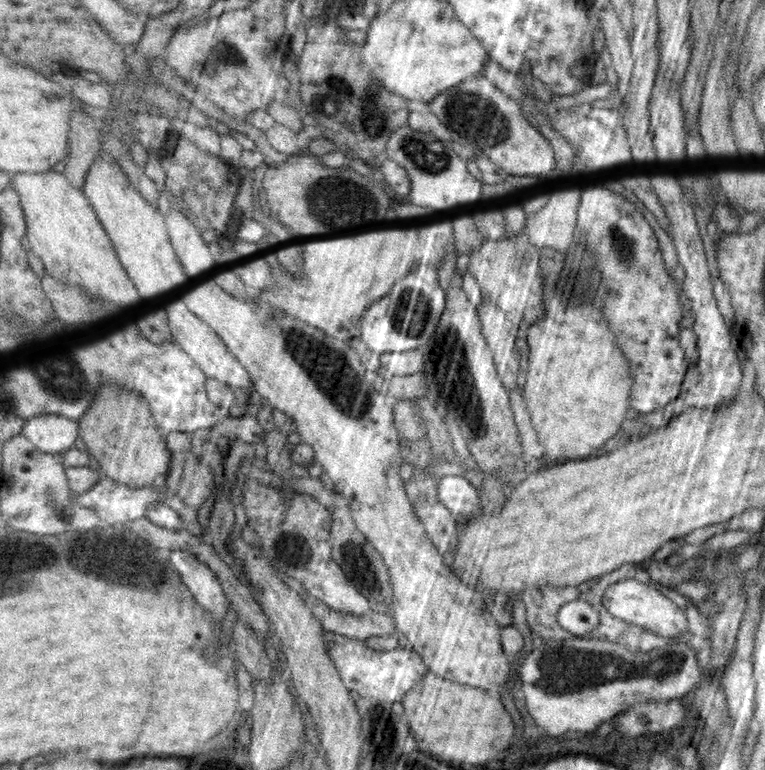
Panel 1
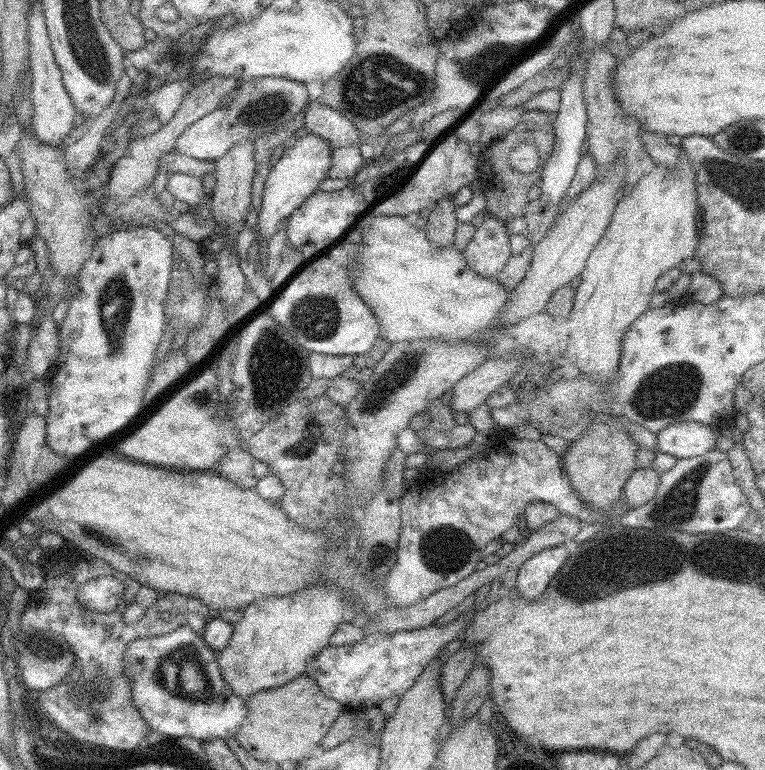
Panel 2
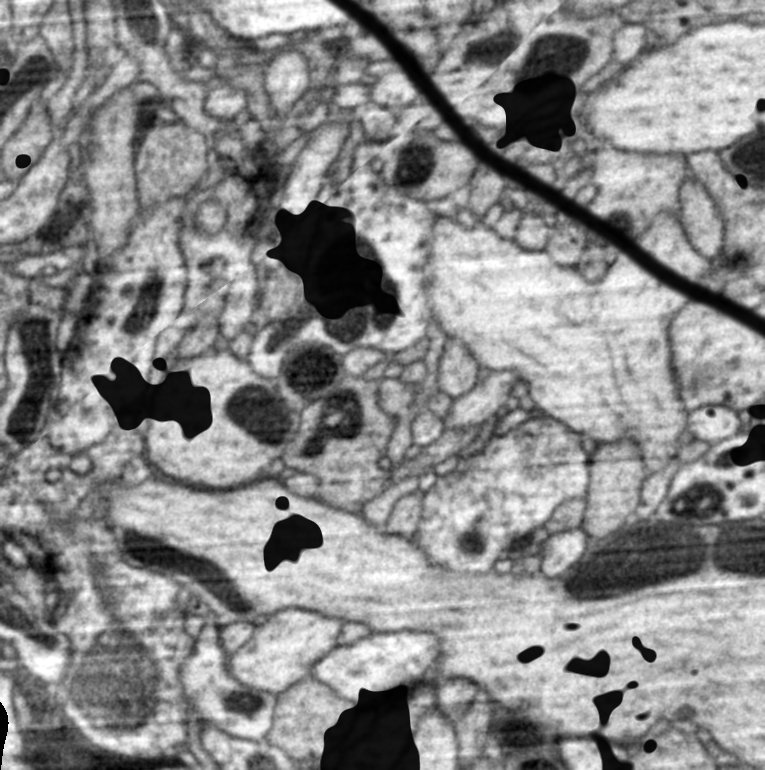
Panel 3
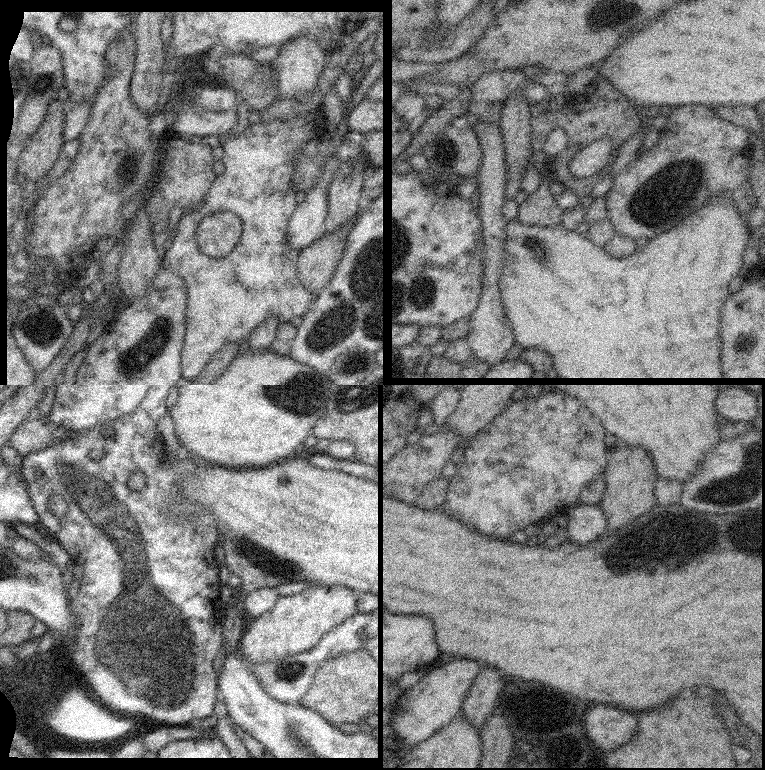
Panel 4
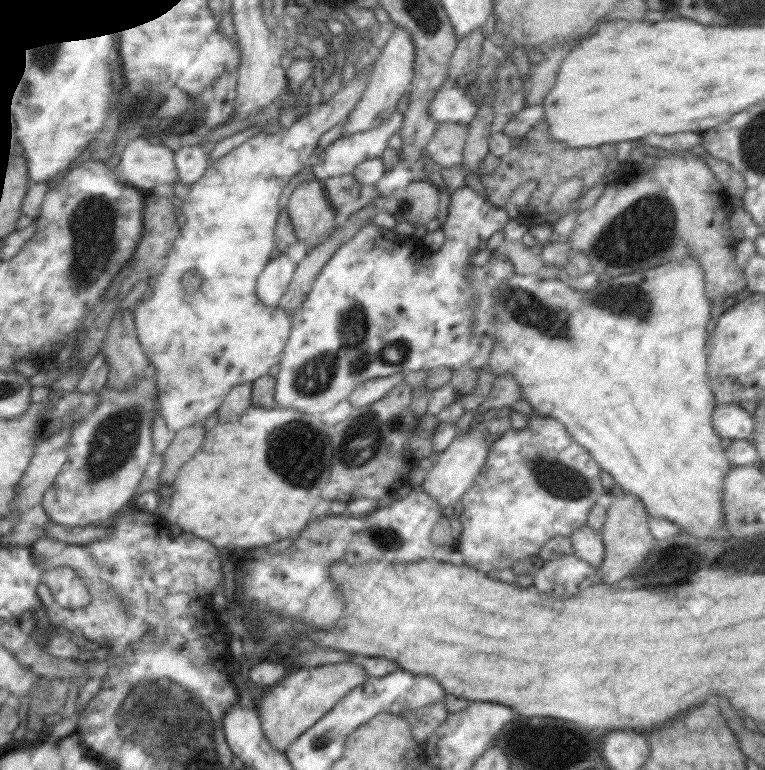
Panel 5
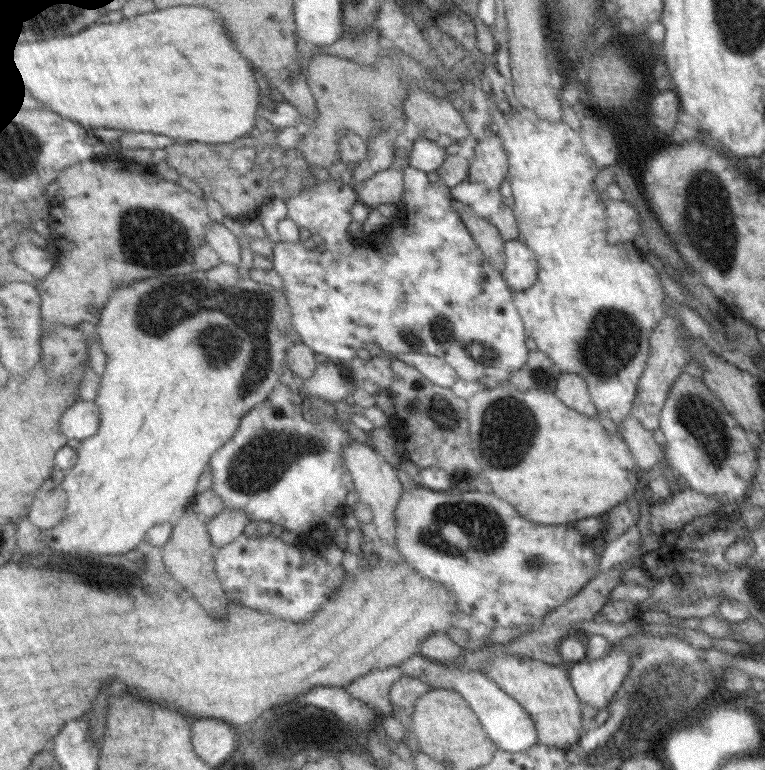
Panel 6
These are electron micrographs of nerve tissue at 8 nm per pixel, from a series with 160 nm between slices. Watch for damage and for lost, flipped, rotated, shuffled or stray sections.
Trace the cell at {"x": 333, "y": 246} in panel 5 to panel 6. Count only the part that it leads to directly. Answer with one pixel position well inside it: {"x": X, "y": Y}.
{"x": 487, "y": 236}

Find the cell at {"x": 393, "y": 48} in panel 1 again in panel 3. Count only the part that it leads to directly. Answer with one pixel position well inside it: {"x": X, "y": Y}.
{"x": 250, "y": 1}

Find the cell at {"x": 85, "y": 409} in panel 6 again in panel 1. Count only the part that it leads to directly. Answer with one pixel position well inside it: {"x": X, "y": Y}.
{"x": 49, "y": 433}

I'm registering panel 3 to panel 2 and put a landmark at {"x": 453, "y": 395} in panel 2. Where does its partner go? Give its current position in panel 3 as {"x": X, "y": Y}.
{"x": 486, "y": 390}

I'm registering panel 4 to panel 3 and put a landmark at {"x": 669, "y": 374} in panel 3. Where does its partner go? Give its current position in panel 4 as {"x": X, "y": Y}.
{"x": 703, "y": 358}

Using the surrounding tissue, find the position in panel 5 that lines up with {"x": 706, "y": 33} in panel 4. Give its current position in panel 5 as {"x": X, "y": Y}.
{"x": 660, "y": 64}

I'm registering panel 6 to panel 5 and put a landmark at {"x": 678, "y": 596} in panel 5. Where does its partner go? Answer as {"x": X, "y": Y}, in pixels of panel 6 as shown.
{"x": 141, "y": 598}

